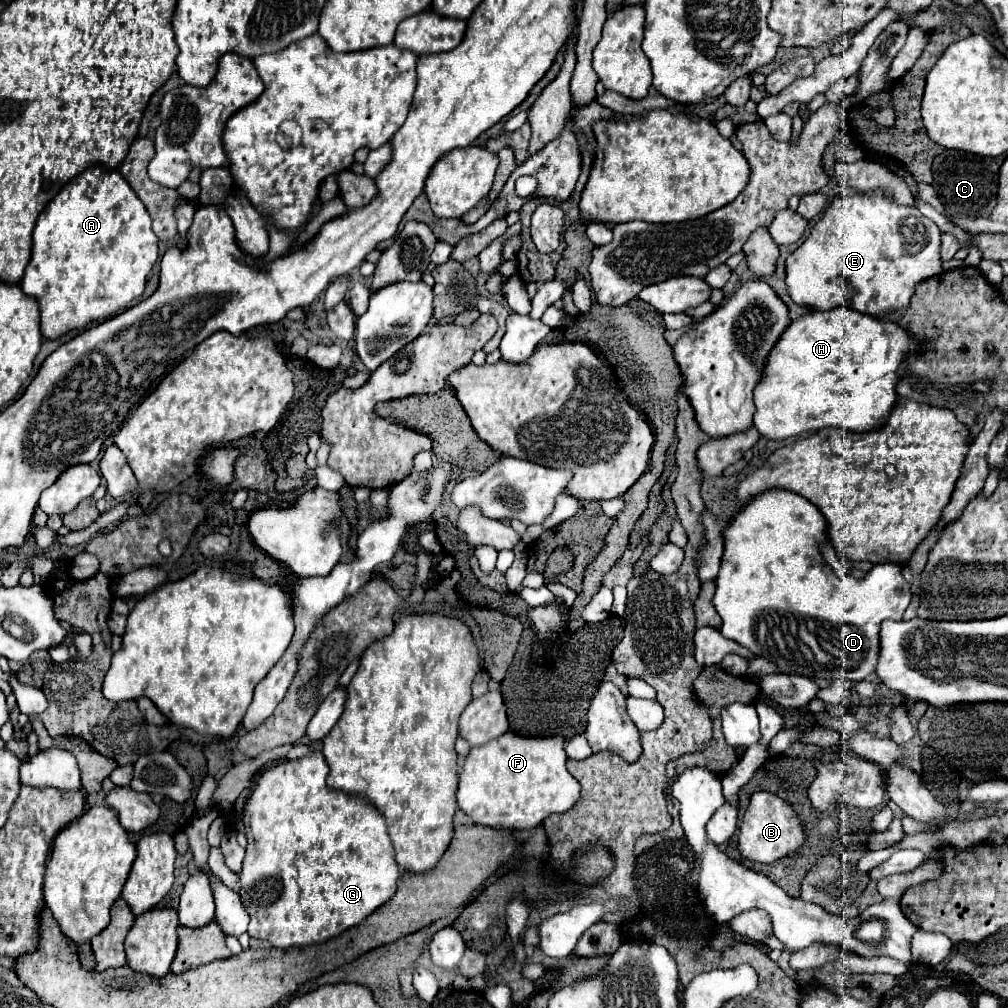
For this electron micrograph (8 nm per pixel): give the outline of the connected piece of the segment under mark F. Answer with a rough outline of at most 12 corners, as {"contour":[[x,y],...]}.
{"contour":[[508,730],[470,748],[458,806],[526,830],[570,810],[564,740]]}

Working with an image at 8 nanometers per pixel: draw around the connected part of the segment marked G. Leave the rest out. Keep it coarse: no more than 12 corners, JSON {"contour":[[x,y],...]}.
{"contour":[[320,750],[244,808],[248,934],[338,936],[398,886],[384,818]]}

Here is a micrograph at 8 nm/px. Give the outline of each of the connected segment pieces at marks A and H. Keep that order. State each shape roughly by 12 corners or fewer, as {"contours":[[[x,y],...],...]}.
{"contours":[[[118,170],[40,212],[20,288],[58,338],[116,316],[158,258]],[[844,306],[792,320],[754,390],[770,440],[866,432],[914,340]]]}

